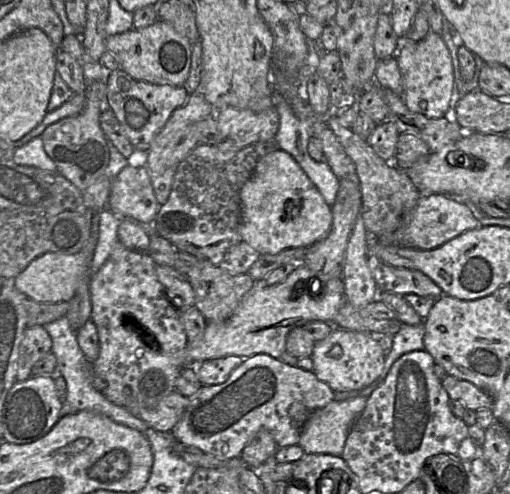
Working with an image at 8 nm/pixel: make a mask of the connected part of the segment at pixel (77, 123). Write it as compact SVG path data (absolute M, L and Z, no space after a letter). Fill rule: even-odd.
M102 80L89 82L83 91L85 97L83 110L76 116L65 117L50 124L41 134L44 150L56 165L57 171L81 192L105 173L109 161L106 137L99 124L101 111L108 108L106 84L107 82Z

